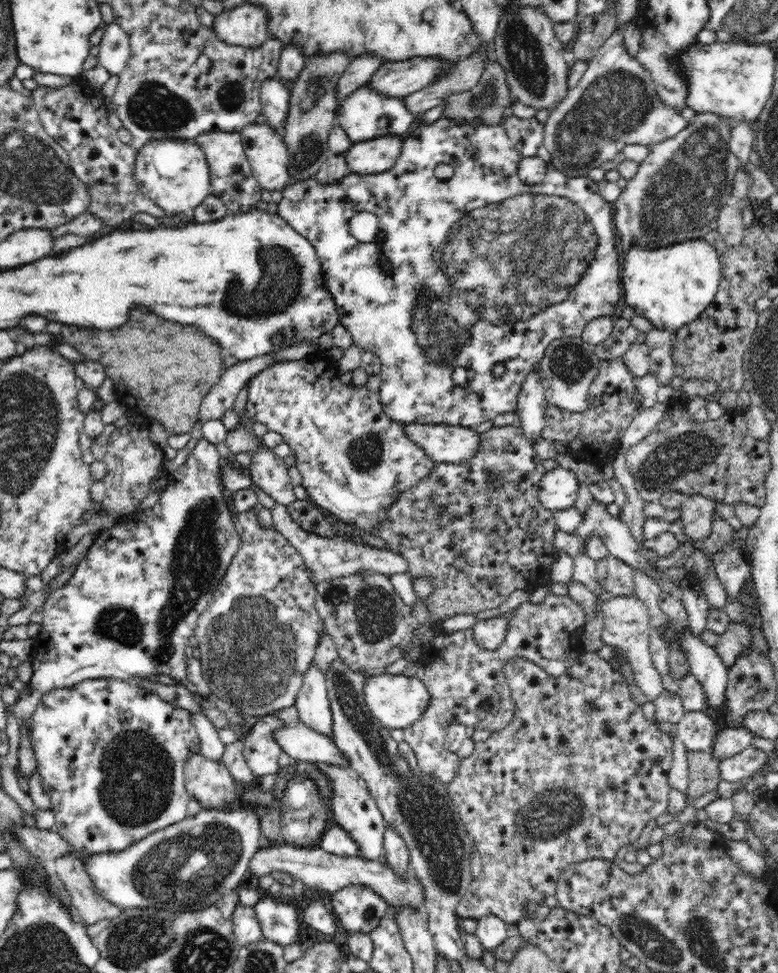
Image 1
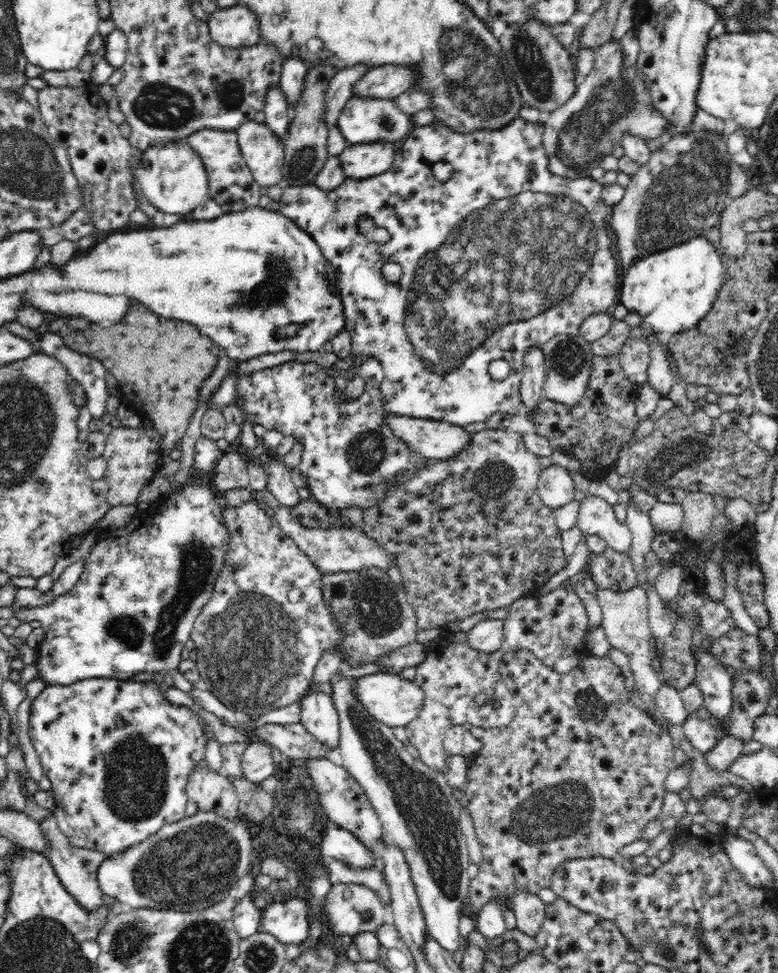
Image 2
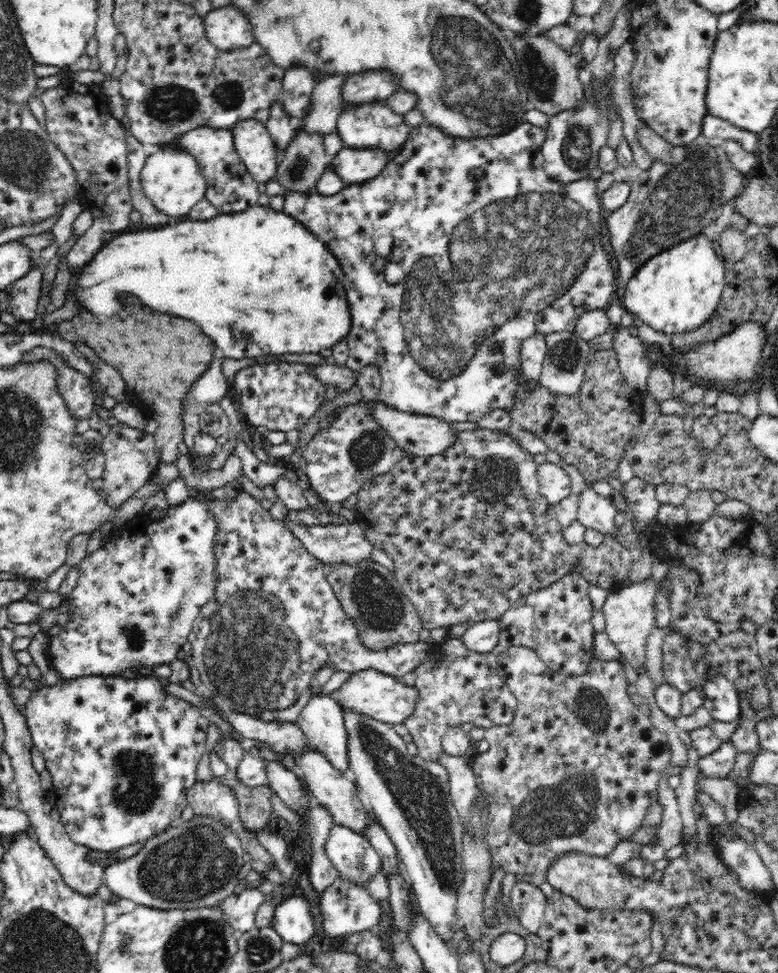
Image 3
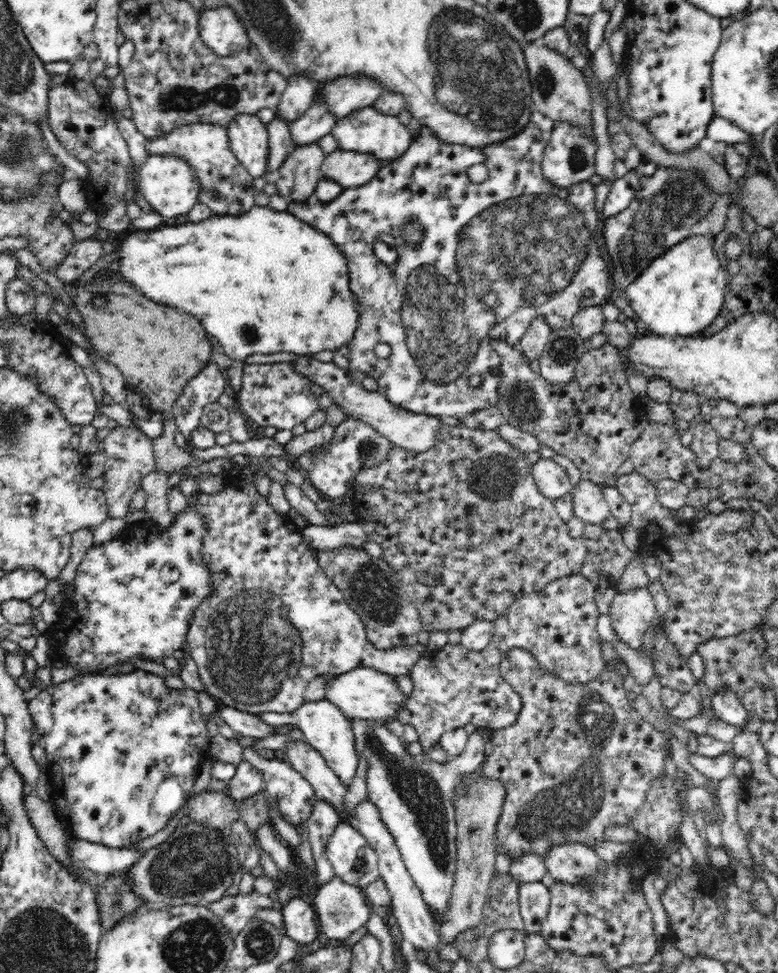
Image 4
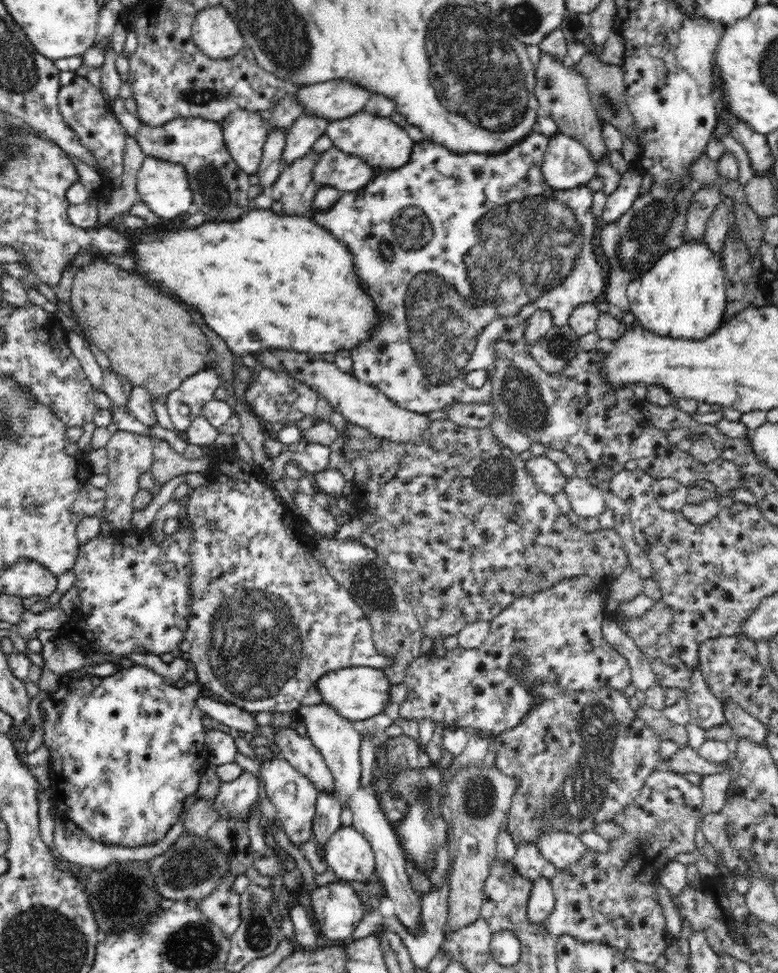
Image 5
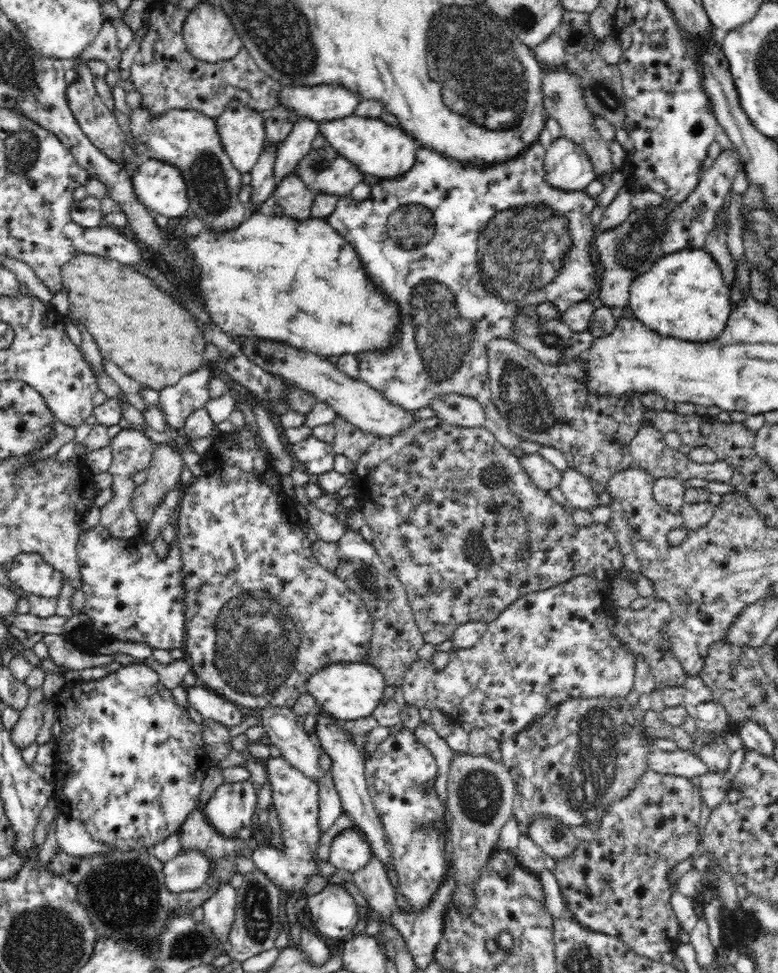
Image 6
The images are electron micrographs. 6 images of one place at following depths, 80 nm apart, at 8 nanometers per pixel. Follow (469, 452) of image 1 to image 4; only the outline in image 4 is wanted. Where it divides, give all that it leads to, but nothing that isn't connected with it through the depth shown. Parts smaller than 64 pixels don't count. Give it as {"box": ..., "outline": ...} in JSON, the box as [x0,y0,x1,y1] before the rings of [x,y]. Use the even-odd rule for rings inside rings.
{"box":[295,356,442,453],"outline":[[[304,356],[304,358],[296,360],[295,369],[298,374],[309,378],[321,386],[325,392],[329,392],[333,396],[334,404],[338,404],[345,414],[351,414],[354,418],[363,420],[382,436],[385,436],[393,446],[413,453],[421,453],[435,447],[442,426],[440,418],[401,409],[382,397],[379,391],[364,390],[361,376],[352,372],[349,367],[342,368],[334,363],[318,362],[312,356]]]}

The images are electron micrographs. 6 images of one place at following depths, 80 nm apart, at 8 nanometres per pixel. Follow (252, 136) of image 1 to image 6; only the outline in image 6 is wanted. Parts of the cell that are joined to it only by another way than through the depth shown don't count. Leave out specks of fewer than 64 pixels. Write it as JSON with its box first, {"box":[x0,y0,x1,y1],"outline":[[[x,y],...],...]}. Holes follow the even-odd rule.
{"box":[215,102,267,173],"outline":[[[233,102],[215,120],[224,151],[242,173],[251,172],[267,144],[265,120],[257,111]]]}

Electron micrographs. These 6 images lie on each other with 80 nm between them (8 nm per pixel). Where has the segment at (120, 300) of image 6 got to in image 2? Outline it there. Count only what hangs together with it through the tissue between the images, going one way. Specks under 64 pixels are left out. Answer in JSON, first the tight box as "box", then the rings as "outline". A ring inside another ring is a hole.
{"box":[59,306,221,457],"outline":[[[144,306],[132,314],[134,318],[130,318],[128,310],[122,322],[106,330],[80,318],[60,318],[59,335],[68,348],[98,360],[107,374],[116,379],[116,396],[122,405],[150,417],[149,420],[161,434],[159,447],[166,457],[184,436],[198,408],[200,389],[213,373],[221,351],[210,338],[196,334],[190,324],[160,318],[150,310],[144,310]]]}

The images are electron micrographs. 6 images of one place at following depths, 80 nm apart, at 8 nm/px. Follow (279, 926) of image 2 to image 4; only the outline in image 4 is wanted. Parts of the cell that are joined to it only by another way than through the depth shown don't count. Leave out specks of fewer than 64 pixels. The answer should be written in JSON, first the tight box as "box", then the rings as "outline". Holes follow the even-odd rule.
{"box":[278,898,318,944],"outline":[[[290,898],[284,905],[278,905],[282,914],[284,934],[294,942],[310,944],[318,936],[318,924],[314,910],[300,898]]]}

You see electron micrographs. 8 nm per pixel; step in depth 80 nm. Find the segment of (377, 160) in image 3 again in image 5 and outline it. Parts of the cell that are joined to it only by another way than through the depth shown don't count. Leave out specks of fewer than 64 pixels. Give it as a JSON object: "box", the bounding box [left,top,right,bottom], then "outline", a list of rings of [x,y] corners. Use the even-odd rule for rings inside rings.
{"box":[313,148,377,192],"outline":[[[332,148],[320,154],[313,170],[313,181],[319,186],[333,186],[344,192],[354,192],[364,188],[377,171],[364,159]]]}

